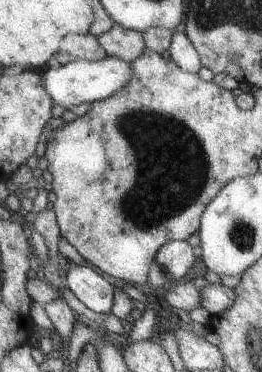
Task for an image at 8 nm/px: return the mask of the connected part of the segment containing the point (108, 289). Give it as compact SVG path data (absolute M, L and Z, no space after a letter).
M73 266L65 274L65 282L91 310L99 314L109 314L113 310L117 288L107 280L107 276L99 274L99 270L89 266Z

